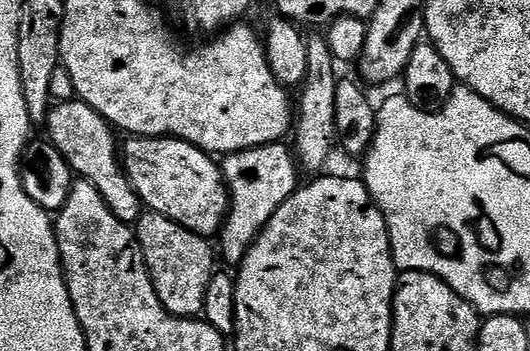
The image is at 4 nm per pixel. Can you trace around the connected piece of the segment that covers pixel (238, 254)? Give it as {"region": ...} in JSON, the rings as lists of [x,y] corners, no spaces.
{"region":[[[283,143],[262,145],[256,149],[228,153],[222,158],[223,182],[227,185],[229,204],[227,218],[223,220],[222,230],[217,237],[217,249],[221,257],[223,252],[224,259],[232,267],[242,265],[261,230],[267,226],[269,219],[273,219],[277,207],[293,196],[301,184],[301,169],[296,154],[285,146]]]}

